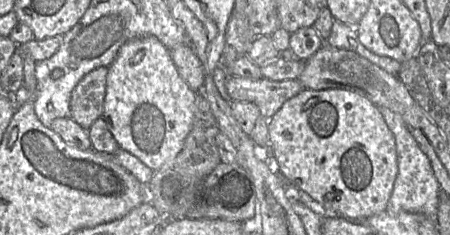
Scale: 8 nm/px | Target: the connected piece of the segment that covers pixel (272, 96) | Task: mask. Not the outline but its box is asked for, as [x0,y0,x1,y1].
[225,74,304,119]

